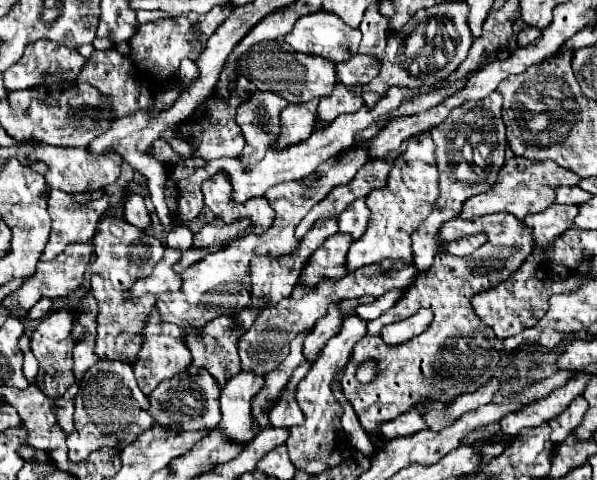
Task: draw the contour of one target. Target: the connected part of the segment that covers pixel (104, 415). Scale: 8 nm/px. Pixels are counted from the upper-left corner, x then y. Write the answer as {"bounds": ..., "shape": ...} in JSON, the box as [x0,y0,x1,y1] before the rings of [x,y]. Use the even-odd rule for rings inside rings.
{"bounds":[67,359,153,461],"shape":[[[99,359],[89,371],[85,371],[81,379],[79,393],[73,399],[75,403],[75,429],[67,435],[69,459],[85,461],[91,451],[101,447],[121,449],[127,443],[135,441],[141,431],[153,427],[153,419],[147,415],[149,399],[137,387],[133,369],[129,363],[109,363],[107,359]]]}

